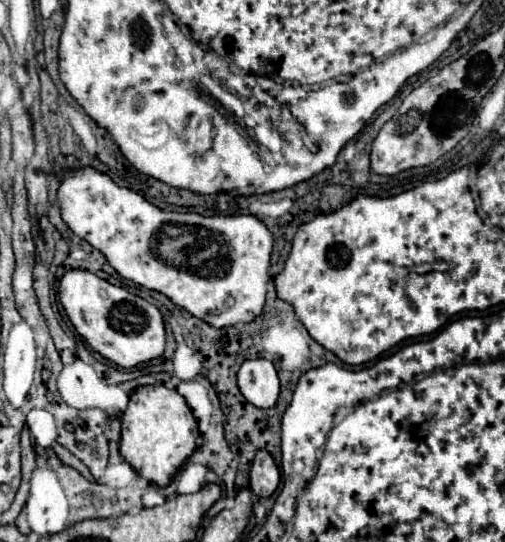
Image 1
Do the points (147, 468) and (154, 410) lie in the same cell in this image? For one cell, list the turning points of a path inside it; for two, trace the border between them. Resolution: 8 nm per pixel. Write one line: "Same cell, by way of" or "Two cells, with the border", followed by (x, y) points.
Same cell, by way of (152, 427)

